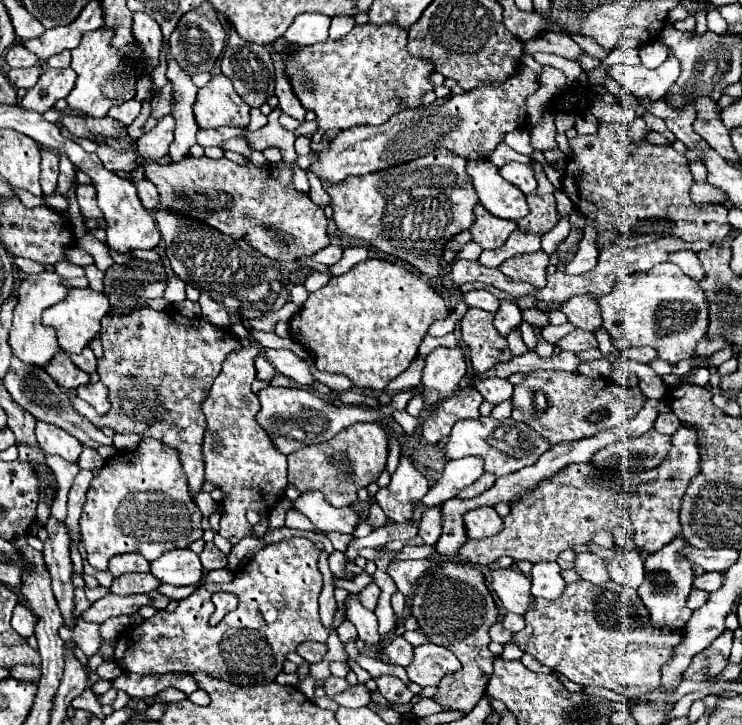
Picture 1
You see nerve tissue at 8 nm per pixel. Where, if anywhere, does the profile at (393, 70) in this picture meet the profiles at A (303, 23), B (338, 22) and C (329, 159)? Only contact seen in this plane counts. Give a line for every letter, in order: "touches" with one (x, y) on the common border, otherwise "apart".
A: touches (304, 45)
B: touches (344, 35)
C: touches (379, 124)

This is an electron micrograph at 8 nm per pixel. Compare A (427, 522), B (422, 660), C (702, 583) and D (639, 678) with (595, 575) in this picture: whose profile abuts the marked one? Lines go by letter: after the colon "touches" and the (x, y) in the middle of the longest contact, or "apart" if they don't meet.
A: apart
B: apart
C: apart
D: touches (594, 584)

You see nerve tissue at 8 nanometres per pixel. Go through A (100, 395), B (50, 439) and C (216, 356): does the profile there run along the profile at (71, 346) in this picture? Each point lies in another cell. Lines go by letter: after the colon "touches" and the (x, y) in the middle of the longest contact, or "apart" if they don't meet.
A: apart
B: apart
C: touches (101, 320)

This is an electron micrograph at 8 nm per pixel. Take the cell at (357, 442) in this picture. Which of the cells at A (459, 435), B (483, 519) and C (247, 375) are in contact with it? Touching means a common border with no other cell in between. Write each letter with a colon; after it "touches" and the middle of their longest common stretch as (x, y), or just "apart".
A: apart
B: apart
C: touches (287, 469)

